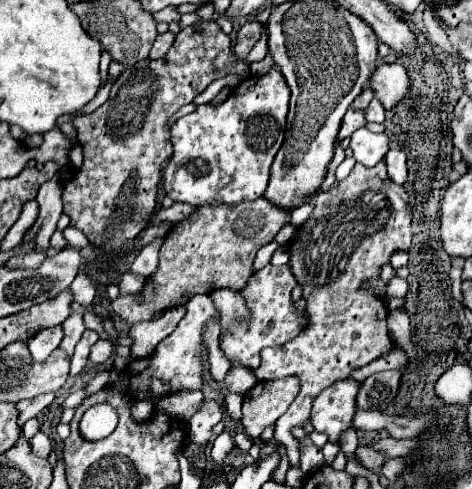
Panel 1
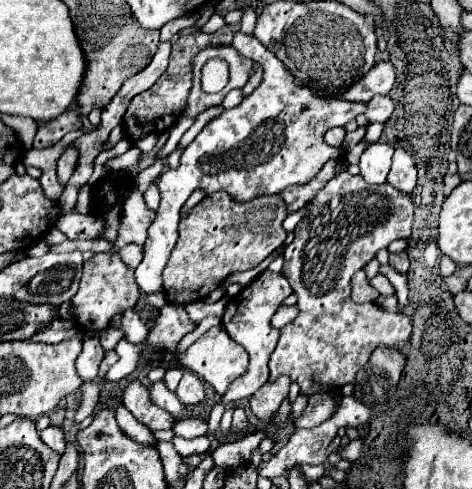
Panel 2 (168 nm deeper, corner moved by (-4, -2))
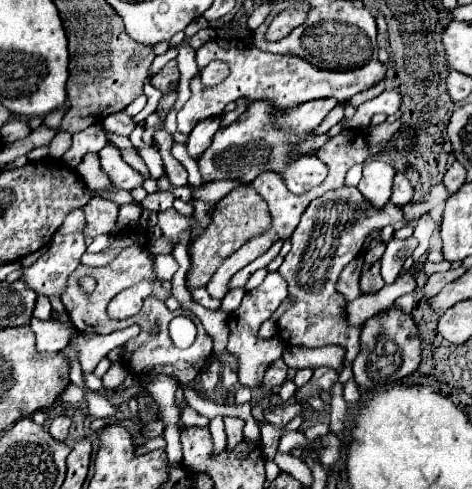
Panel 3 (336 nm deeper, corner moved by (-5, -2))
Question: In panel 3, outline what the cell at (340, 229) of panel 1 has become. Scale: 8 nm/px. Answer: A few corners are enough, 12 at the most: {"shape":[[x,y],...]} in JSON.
{"shape":[[358,188],[316,198],[278,268],[286,344],[360,352],[338,276],[372,230],[404,224]]}

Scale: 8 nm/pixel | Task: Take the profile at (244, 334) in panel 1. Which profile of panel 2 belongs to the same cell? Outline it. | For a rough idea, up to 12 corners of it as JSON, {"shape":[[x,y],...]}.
{"shape":[[263,270],[229,300],[225,332],[249,352],[249,370],[225,402],[267,382],[281,330],[271,318],[293,290]]}

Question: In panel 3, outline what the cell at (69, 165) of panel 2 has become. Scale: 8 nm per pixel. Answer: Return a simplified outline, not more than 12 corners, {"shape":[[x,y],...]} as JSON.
{"shape":[[88,126],[72,136],[72,148],[62,156],[76,168],[86,152],[108,144],[100,126]]}

